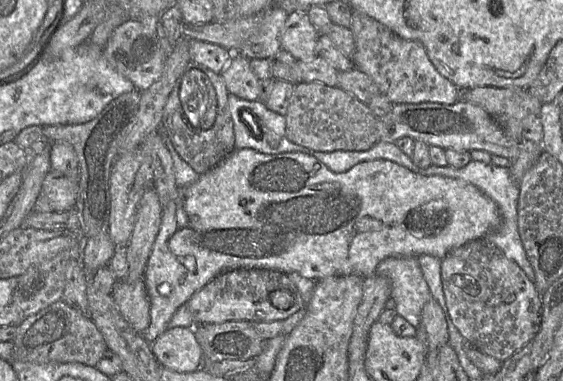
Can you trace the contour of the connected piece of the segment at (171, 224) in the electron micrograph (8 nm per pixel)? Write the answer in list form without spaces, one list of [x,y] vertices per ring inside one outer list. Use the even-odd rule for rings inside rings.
[[[234,149],[216,166],[201,174],[199,178],[180,189],[176,201],[169,202],[163,209],[159,232],[144,272],[143,281],[150,302],[150,322],[143,332],[144,339],[153,343],[167,329],[175,311],[203,286],[220,273],[240,268],[266,268],[284,273],[297,272],[301,276],[317,282],[335,275],[358,275],[368,278],[375,274],[378,265],[389,257],[419,257],[423,254],[443,259],[450,251],[469,241],[486,237],[499,229],[502,218],[496,203],[471,183],[457,178],[440,175],[425,176],[393,161],[378,159],[356,164],[343,173],[331,171],[314,156],[302,152],[265,154],[254,149]]]

